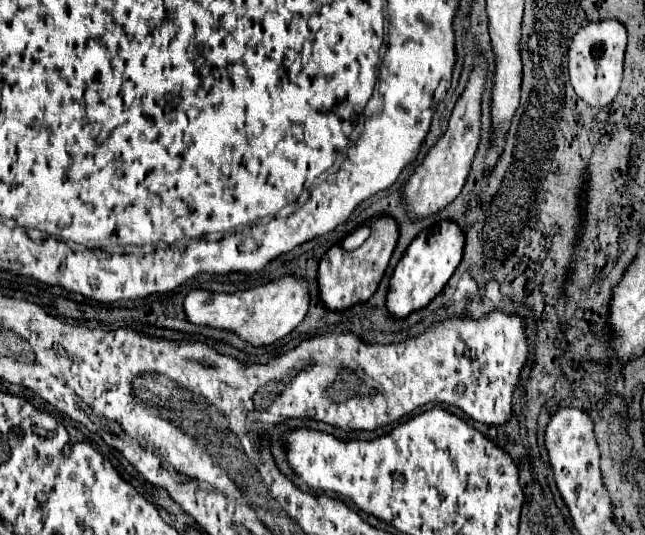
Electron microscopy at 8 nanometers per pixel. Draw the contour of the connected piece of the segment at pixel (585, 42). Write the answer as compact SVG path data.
M616 20L588 24L578 32L568 50L570 84L574 92L592 108L606 108L616 98L622 84L622 64L626 50L626 28Z

